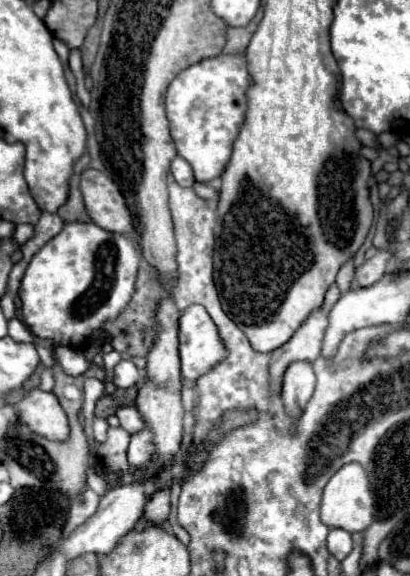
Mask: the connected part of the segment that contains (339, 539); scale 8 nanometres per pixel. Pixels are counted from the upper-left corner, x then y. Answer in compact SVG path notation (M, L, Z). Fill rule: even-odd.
M332 528L328 534L328 550L332 556L336 556L336 560L344 560L354 548L354 540L352 534L342 530L342 528Z

